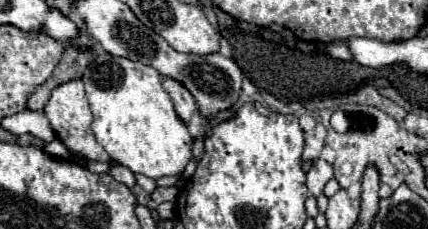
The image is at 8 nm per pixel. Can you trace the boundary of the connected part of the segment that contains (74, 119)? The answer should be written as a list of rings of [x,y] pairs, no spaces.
[[[80,79],[76,81],[68,81],[60,87],[56,87],[52,91],[50,101],[44,107],[44,115],[48,117],[52,129],[56,131],[56,135],[62,139],[62,143],[72,151],[72,153],[80,153],[86,159],[94,159],[94,161],[104,161],[110,163],[110,155],[106,153],[106,149],[96,141],[94,131],[90,129],[92,123],[92,113],[88,109],[88,99],[86,99],[86,91],[84,91],[84,83]]]

